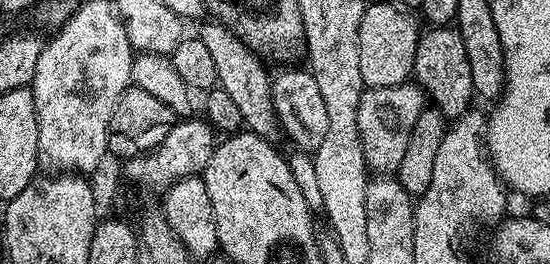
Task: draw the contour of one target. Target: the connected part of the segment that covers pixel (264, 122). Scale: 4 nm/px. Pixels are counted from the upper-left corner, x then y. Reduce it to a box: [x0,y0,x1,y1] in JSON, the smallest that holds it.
[199,20,279,140]

